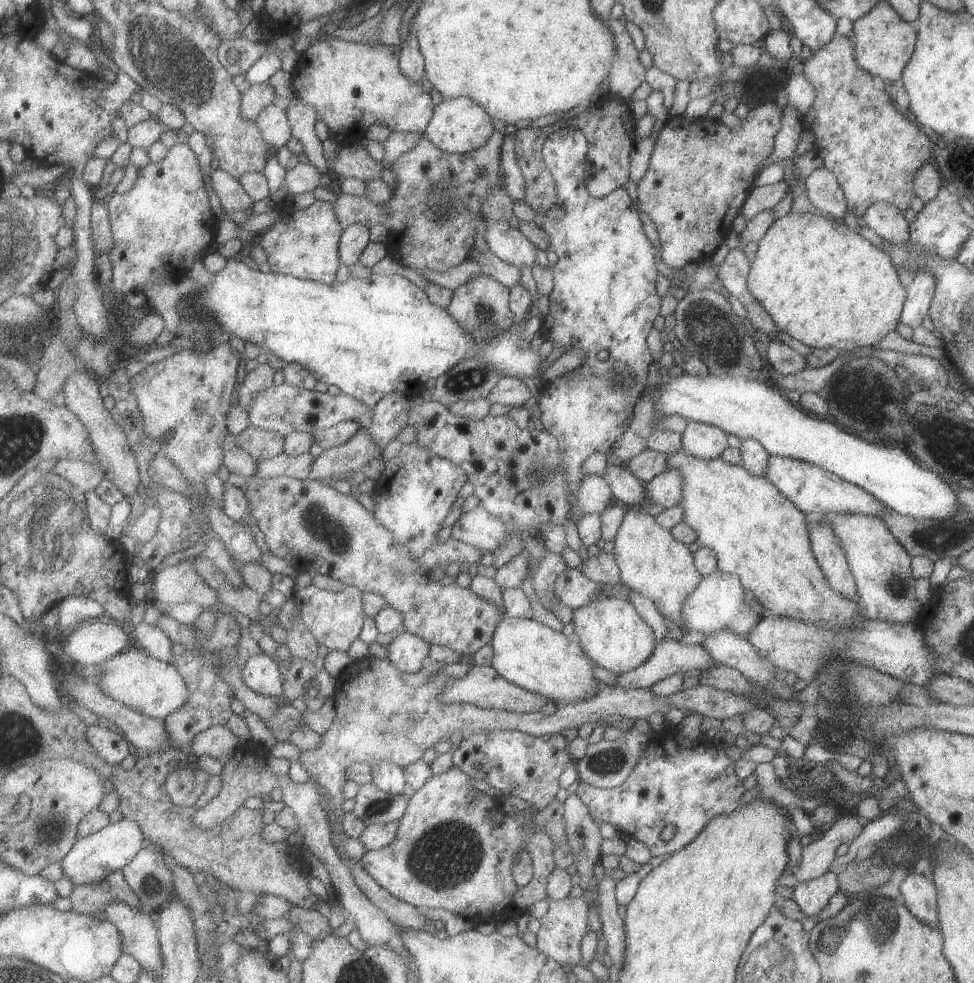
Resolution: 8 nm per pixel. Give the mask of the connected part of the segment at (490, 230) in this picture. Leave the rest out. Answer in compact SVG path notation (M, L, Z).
M507 222L487 225L485 241L489 250L513 266L531 268L537 264L535 262L536 246L529 242L529 239L519 232L519 229L511 228Z

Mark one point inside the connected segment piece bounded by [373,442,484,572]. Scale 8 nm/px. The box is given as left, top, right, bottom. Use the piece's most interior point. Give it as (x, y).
(415, 492)

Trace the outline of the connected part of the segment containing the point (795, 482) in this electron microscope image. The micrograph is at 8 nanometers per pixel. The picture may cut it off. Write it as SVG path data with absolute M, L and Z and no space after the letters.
M770 455L765 478L784 497L787 497L804 515L813 514L819 517L827 513L855 513L879 518L886 510L886 506L860 486L843 480L832 472L823 470L814 464L800 460Z

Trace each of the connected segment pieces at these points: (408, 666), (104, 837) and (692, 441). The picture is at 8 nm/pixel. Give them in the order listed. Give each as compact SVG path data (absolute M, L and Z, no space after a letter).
M407 630L397 635L387 648L388 657L401 672L419 672L429 662L431 644Z
M123 818L109 823L100 831L78 839L71 852L62 860L63 876L76 885L88 885L107 881L110 874L123 870L145 848L146 836L142 826L135 821Z
M689 421L682 434L682 449L691 456L709 460L722 455L728 447L728 434L713 425Z

